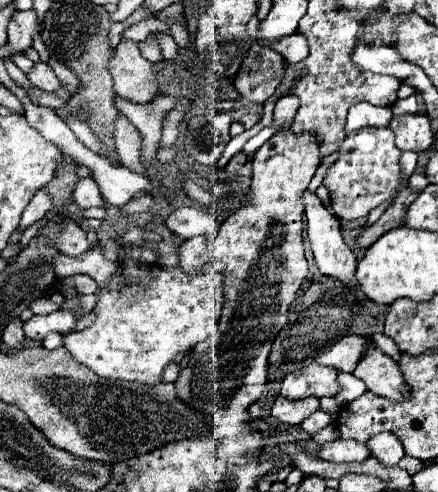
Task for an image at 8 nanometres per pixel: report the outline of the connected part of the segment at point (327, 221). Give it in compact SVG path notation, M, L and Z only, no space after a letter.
M305 192L303 202L305 202L305 216L307 216L307 234L309 234L309 242L311 242L315 262L317 262L321 274L337 278L343 286L349 286L355 276L355 270L357 270L357 258L355 258L353 250L343 242L339 220L333 214L329 214L329 210L321 204L321 200L315 194Z

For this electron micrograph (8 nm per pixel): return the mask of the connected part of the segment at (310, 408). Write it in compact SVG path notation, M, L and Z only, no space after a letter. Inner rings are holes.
M279 396L271 408L271 416L285 424L301 424L307 416L319 410L319 398L303 398L303 400L287 400Z

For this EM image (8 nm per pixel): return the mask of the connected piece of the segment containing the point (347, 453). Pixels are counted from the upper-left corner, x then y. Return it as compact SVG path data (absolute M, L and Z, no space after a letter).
M335 440L329 442L321 448L319 456L323 456L325 460L331 462L363 462L365 458L371 456L371 450L365 442L357 442L357 440Z

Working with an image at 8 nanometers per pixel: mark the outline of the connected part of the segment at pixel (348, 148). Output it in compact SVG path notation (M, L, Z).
M361 128L349 132L339 150L339 158L323 178L323 186L329 190L335 214L341 220L357 220L389 198L395 198L397 188L403 182L399 158L401 150L395 146L395 136L389 128Z

